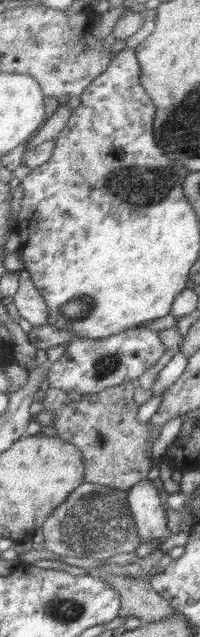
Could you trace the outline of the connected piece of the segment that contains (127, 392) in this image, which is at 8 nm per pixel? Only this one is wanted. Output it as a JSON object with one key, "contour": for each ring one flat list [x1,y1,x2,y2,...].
{"contour":[[130,381,111,387,106,391,101,391,95,395,85,395,81,401,73,401,67,391,52,388,46,393,43,401,45,411,54,414,55,428,59,438,65,439,77,445,84,453,84,459,87,465,87,482,111,486,120,490,129,491,143,480,148,480,147,475,151,473,153,465,152,446,157,439,155,429,150,423,140,423,137,416,139,415,139,405,135,401,135,389,137,381]]}

